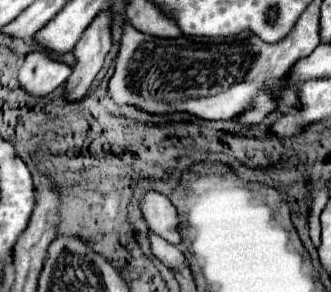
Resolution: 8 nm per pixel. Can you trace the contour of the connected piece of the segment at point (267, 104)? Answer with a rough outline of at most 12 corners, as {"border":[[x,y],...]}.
{"border":[[268,91],[254,97],[254,109],[240,119],[246,125],[262,121],[280,105]]}

